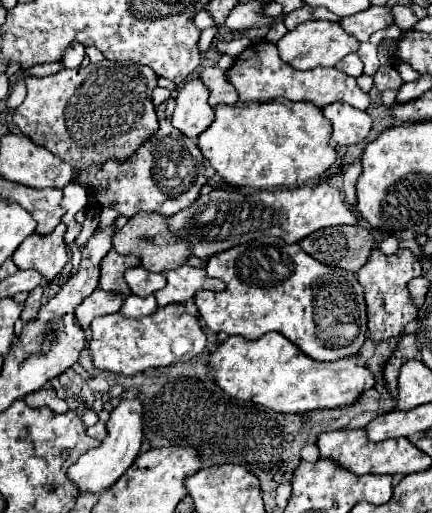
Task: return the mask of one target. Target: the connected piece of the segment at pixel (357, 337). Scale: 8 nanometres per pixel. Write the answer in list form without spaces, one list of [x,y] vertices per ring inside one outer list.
[[[263,236],[211,256],[205,270],[211,278],[221,278],[227,284],[223,292],[195,294],[199,316],[215,334],[239,334],[255,340],[275,330],[321,362],[357,354],[367,338],[367,312],[357,276],[313,260],[299,244]]]

